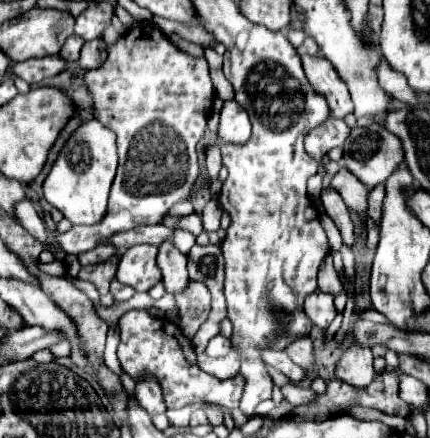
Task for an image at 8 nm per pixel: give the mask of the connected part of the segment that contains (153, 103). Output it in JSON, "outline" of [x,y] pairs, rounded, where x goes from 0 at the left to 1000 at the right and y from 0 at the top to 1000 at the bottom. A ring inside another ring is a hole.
{"outline":[[[328,48],[305,62],[272,98],[249,103],[249,135],[235,153],[198,167],[198,194],[207,217],[221,231],[221,267],[272,308],[272,349],[277,349],[277,386],[253,445],[253,477],[235,509],[198,518],[170,514],[165,527],[137,537],[133,516],[102,484],[102,507],[112,523],[128,532],[128,546],[142,568],[165,582],[184,582],[193,573],[216,568],[240,546],[253,546],[263,532],[300,527],[323,514],[365,514],[398,468],[440,454],[463,404],[458,372],[458,326],[481,295],[481,272],[495,249],[495,185],[486,171],[486,148],[477,130],[449,130],[398,98],[398,89],[356,53]]]}

